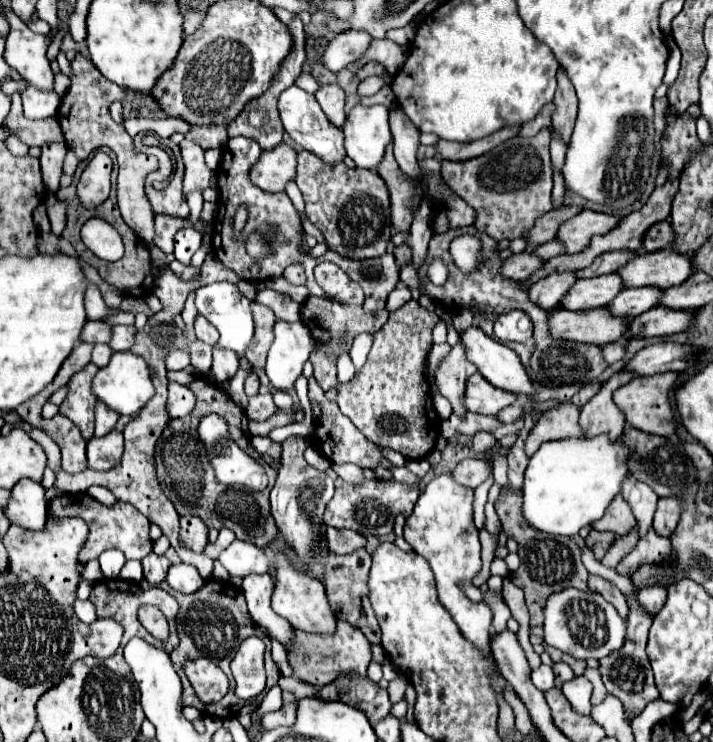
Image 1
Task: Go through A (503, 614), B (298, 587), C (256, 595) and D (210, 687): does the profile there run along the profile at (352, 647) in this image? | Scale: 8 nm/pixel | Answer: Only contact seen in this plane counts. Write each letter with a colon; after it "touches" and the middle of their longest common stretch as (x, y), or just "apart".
A: apart
B: touches (318, 632)
C: touches (291, 639)
D: apart

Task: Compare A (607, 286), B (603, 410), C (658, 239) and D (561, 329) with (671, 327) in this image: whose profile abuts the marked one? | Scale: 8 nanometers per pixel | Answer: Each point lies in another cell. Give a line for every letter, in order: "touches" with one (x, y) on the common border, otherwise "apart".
A: apart
B: apart
C: apart
D: touches (627, 328)

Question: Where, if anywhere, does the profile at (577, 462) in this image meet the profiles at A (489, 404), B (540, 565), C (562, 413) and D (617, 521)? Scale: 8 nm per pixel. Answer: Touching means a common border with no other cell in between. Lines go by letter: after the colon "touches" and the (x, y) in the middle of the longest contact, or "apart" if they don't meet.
A: apart
B: touches (533, 527)
C: touches (555, 440)
D: touches (606, 508)

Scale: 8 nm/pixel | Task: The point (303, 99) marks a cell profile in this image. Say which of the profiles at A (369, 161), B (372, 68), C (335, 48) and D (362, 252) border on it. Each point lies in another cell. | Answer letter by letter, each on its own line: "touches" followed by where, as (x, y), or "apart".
A: touches (343, 141)
B: apart
C: apart
D: touches (320, 157)

